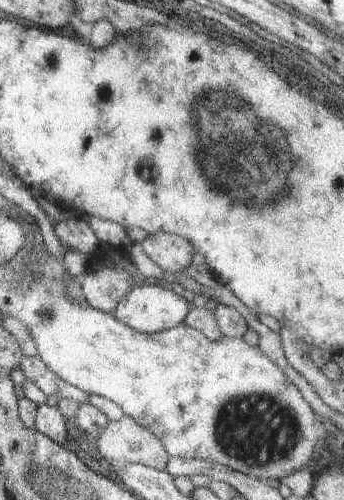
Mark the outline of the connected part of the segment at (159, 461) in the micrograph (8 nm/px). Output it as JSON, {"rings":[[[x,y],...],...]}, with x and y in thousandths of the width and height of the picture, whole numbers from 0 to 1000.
{"rings":[[[378,832],[320,842],[285,872],[294,912],[328,934],[404,926],[442,938],[480,940],[491,912],[474,886]]]}

